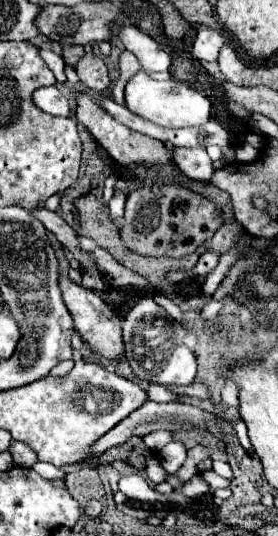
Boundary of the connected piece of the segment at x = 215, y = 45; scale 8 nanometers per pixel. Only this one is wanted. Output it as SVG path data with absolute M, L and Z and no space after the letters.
M201 27L197 31L197 39L193 43L193 57L199 61L215 61L223 43L225 43L225 39L223 39L221 31Z

